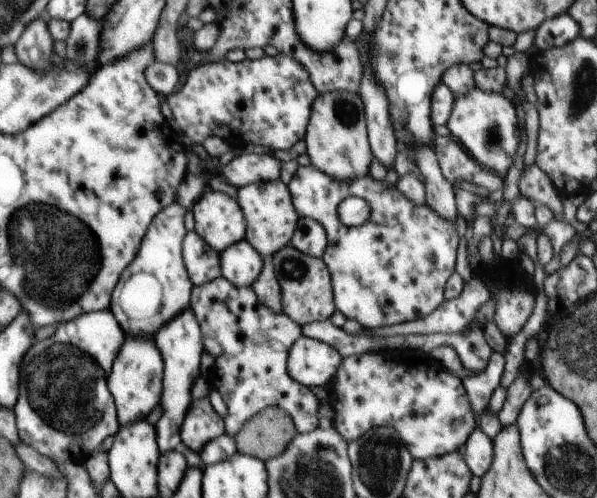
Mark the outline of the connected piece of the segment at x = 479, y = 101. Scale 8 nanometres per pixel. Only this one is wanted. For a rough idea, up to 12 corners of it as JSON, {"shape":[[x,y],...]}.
{"shape":[[502,94],[456,96],[446,123],[480,165],[504,178],[520,145]]}

